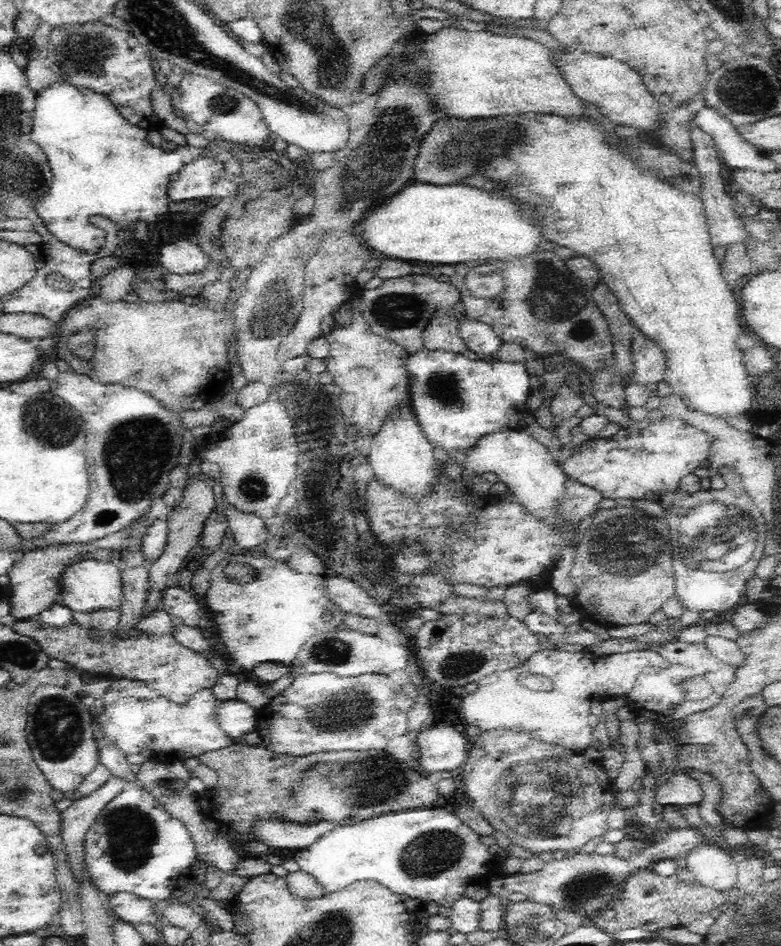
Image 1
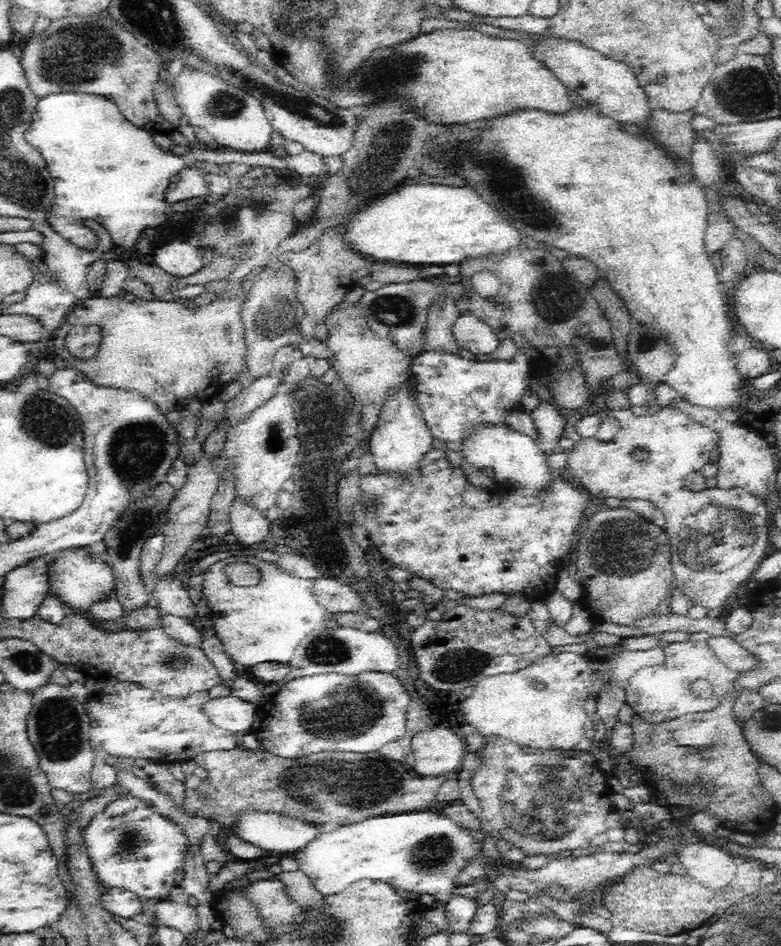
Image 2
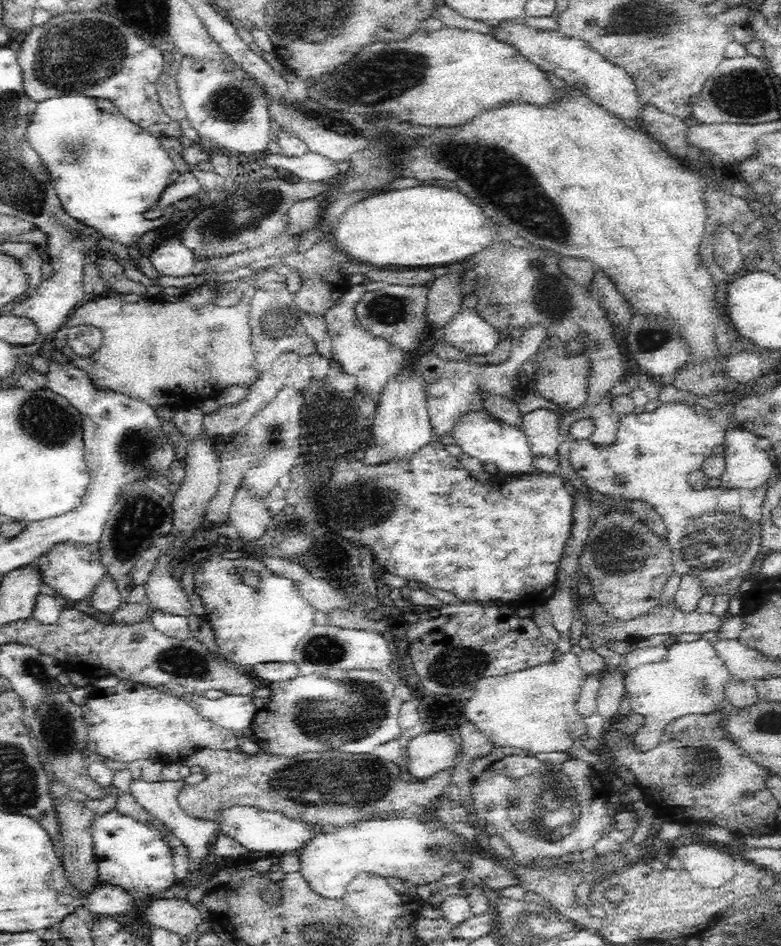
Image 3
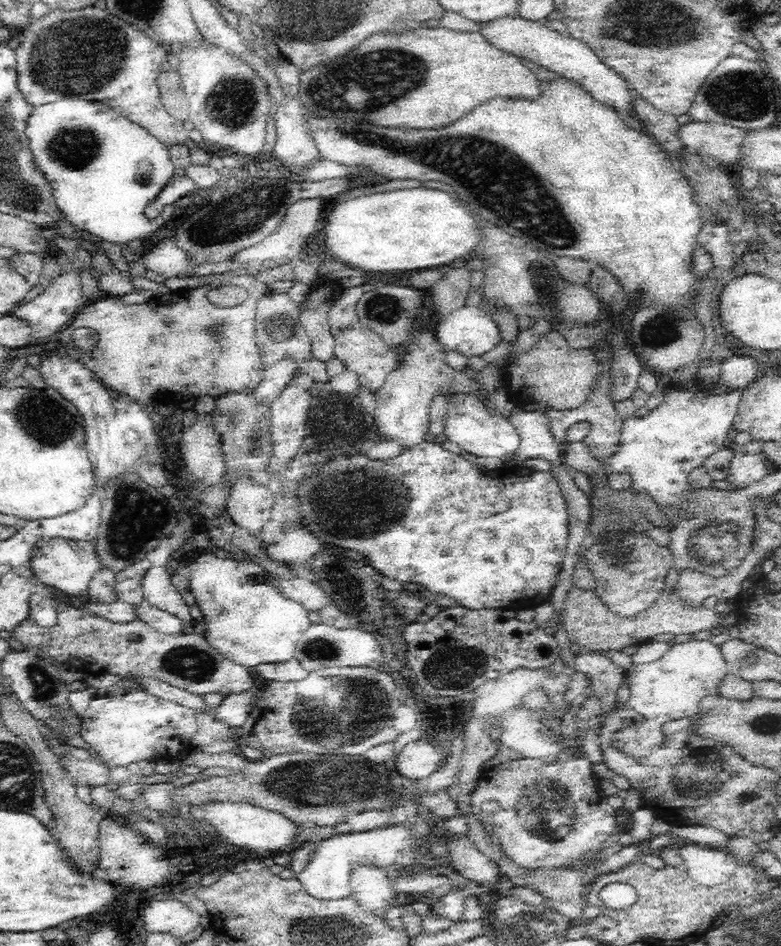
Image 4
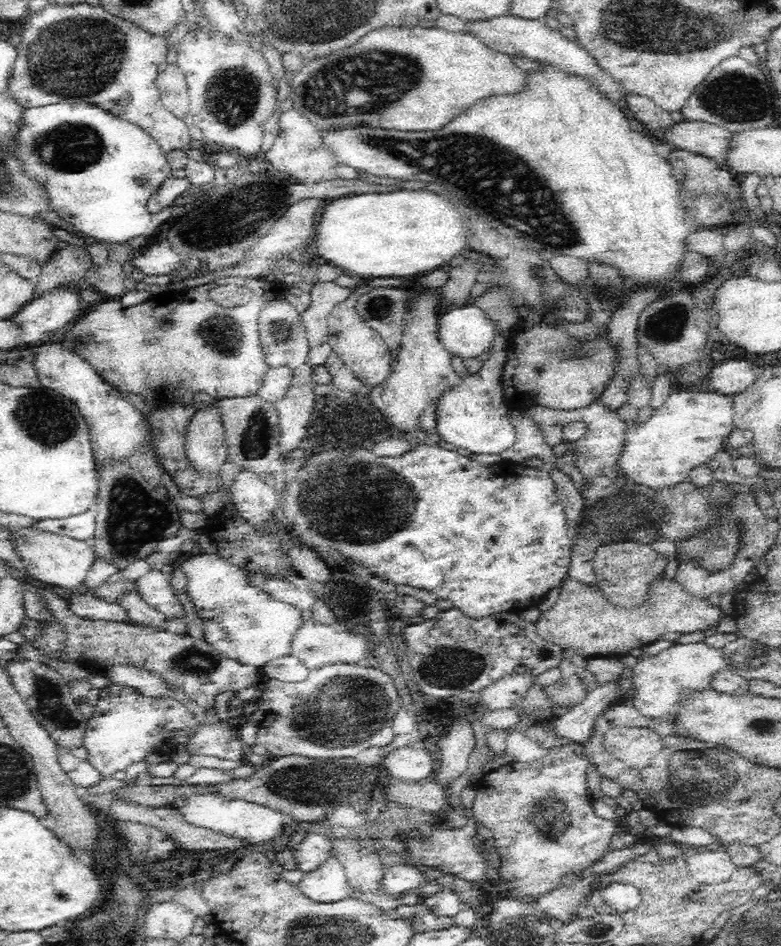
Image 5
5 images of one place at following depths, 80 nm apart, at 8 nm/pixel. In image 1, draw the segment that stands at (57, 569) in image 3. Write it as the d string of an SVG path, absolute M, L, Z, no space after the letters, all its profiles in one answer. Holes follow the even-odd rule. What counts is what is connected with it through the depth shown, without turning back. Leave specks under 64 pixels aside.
M80 558L72 560L60 574L60 602L72 612L90 613L104 608L122 608L120 572L109 561Z

